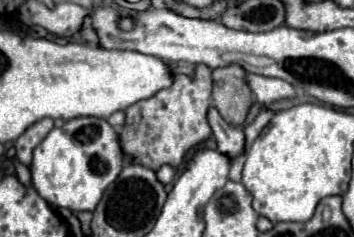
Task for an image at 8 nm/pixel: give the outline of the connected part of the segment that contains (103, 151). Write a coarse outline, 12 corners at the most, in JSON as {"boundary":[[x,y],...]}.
{"boundary":[[104,118],[52,128],[32,188],[56,208],[94,210],[124,162]]}

